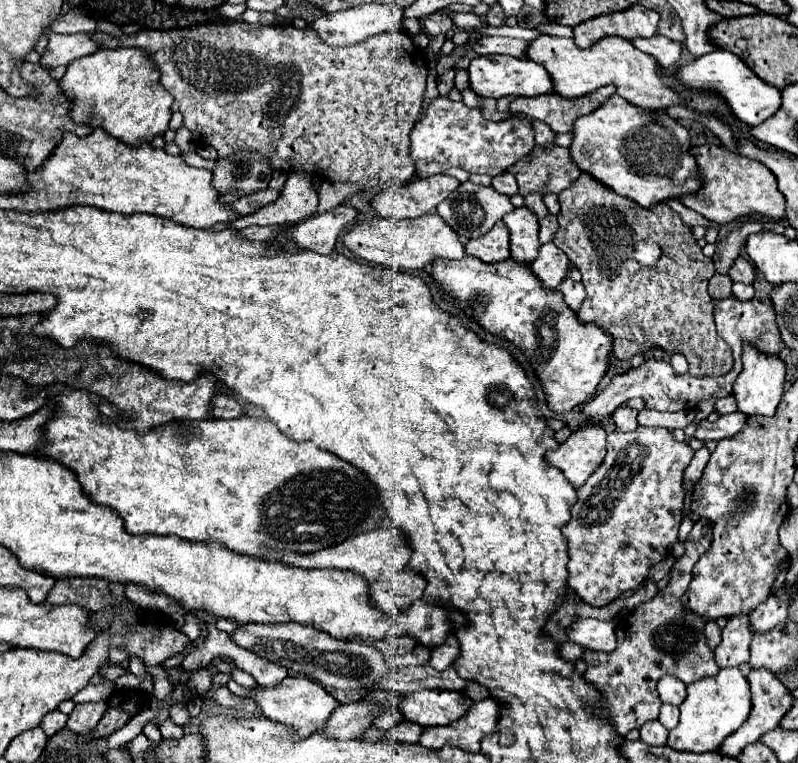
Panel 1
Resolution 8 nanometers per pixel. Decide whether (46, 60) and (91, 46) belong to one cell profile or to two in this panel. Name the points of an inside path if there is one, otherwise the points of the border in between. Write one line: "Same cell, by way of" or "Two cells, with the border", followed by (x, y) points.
Same cell, by way of (70, 43)

